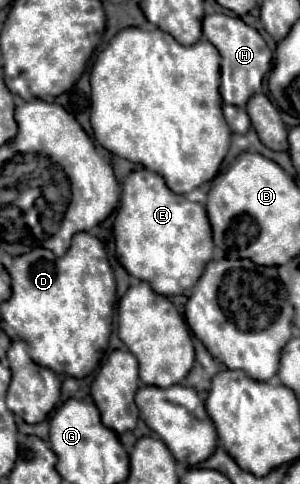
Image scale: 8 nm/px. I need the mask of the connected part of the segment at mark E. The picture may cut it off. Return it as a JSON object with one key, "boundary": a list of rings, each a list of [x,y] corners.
{"boundary":[[[135,170],[125,178],[121,208],[115,216],[113,234],[121,266],[131,276],[149,282],[151,288],[163,296],[177,296],[191,290],[203,274],[205,264],[213,258],[213,236],[205,206],[189,202],[185,196],[171,192],[159,174],[149,170]]]}

